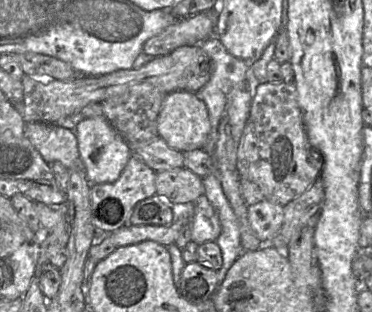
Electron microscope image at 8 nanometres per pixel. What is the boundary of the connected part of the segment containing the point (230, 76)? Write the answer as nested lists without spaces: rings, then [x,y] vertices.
[[[216,36],[200,43],[202,50],[213,62],[213,72],[209,81],[196,93],[205,103],[211,130],[203,150],[213,157],[218,138],[218,125],[225,112],[230,91],[246,80],[247,62],[231,55],[221,40]]]

